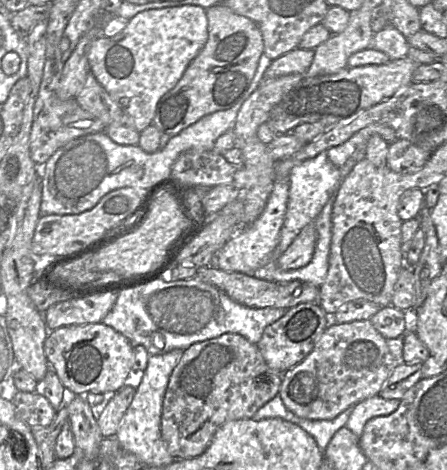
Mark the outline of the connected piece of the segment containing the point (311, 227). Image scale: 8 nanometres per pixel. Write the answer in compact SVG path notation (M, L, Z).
M314 222L306 225L277 260L283 270L295 270L306 266L315 250L317 233Z

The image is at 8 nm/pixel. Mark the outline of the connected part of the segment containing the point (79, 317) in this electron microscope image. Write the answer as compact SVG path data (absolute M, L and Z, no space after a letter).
M106 292L85 298L68 298L46 310L46 325L56 330L63 326L101 323L115 305L118 295Z

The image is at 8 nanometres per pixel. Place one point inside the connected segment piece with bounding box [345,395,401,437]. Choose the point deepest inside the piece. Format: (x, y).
(374, 406)

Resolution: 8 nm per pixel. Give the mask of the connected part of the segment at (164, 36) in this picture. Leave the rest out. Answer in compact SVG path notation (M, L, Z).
M184 5L142 11L128 20L126 27L112 37L98 37L90 46L88 62L90 72L120 105L123 113L133 121L141 133L152 124L160 99L181 79L191 61L199 54L208 40L206 10L200 6Z

